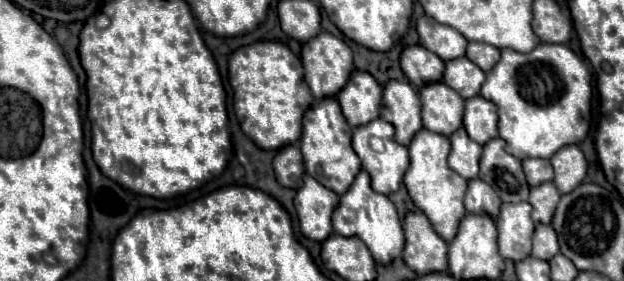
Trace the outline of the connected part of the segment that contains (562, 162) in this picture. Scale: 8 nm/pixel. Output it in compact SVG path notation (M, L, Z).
M579 146L561 148L551 158L551 166L555 170L553 182L561 194L567 194L571 192L571 188L577 188L587 174L587 160L579 150Z

